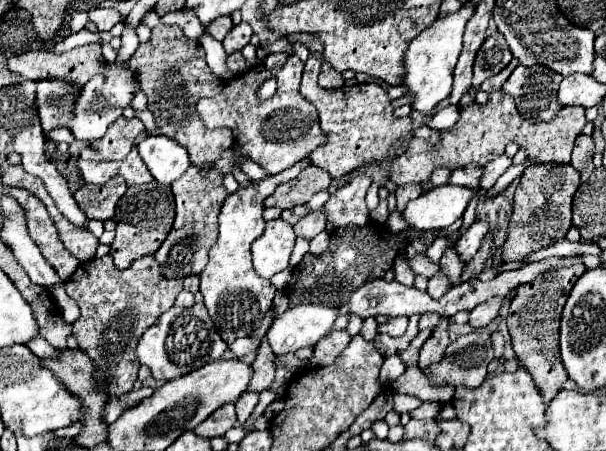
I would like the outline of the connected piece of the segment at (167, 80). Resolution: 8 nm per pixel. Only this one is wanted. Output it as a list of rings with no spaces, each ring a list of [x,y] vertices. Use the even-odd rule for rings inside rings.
[[[158,25],[152,29],[152,39],[148,45],[140,45],[128,67],[136,71],[142,91],[148,95],[148,109],[156,119],[160,135],[176,139],[188,149],[190,163],[196,167],[212,165],[220,159],[222,151],[234,145],[234,135],[230,129],[206,129],[202,119],[196,115],[196,103],[200,97],[214,97],[222,91],[224,81],[212,75],[206,65],[206,53],[198,41],[184,35],[178,25]]]

